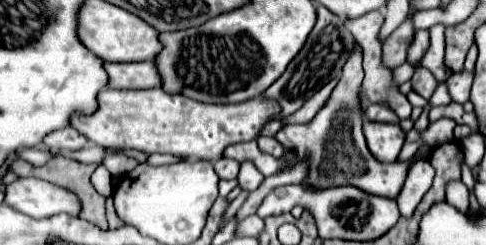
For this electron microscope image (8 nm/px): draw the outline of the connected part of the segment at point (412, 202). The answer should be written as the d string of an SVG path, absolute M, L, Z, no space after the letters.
M417 160L411 166L401 192L395 198L403 218L411 218L413 216L413 212L415 212L417 204L421 202L421 198L429 192L431 184L433 184L433 176L435 176L435 170L431 168L431 164L427 160Z

